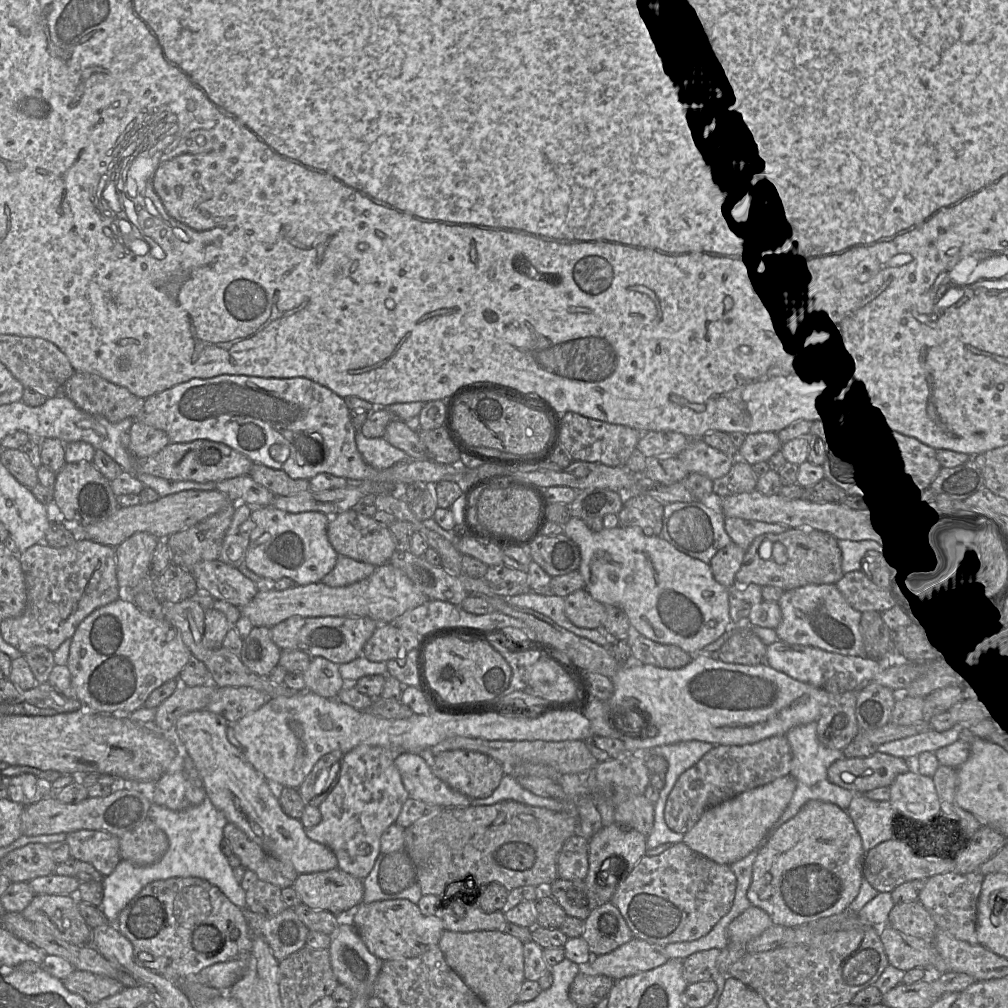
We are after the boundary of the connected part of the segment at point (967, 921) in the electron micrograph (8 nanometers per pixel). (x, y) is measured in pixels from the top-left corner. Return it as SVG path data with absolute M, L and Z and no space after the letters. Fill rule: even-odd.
M978 872L966 874L943 873L934 875L923 882L918 900L934 920L937 929L950 933L954 938L965 941L971 945L978 944L976 935L977 903L981 891L984 876Z

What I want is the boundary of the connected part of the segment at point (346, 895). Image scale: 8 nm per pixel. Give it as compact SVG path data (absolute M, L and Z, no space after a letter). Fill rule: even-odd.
M339 868L299 874L292 885L303 904L334 915L344 915L362 903L363 881Z

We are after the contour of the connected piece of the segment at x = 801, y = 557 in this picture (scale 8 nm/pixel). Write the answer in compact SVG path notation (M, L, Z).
M788 528L780 534L763 534L754 539L745 553L735 583L772 586L783 591L809 584L836 584L844 575L837 539L815 529Z

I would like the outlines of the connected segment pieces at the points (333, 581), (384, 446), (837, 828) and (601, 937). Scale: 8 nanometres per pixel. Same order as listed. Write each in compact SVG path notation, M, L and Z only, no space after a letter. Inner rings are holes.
M339 555L334 569L321 581L331 587L347 586L369 577L375 569L372 564Z
M357 431L355 441L364 461L376 469L386 469L397 462L411 459L404 451L392 446L383 437L367 438Z
M810 800L805 803L798 813L787 820L785 823L780 825L776 830L769 833L765 841L761 845L761 848L753 862L752 868L752 880L747 891L747 898L756 906L764 910L771 918L774 925L781 925L786 927L796 927L809 922L814 922L822 918L837 916L843 914L849 910L849 905L857 897L861 882L863 880L863 858L864 850L862 846L862 841L859 833L857 832L851 818L849 817L846 810L841 809L837 805L825 802L821 800ZM761 891L769 891L769 897L767 899L761 899L759 897Z
M610 901L601 903L584 920L581 938L587 943L592 957L607 954L634 938L633 933L621 915L619 909Z

